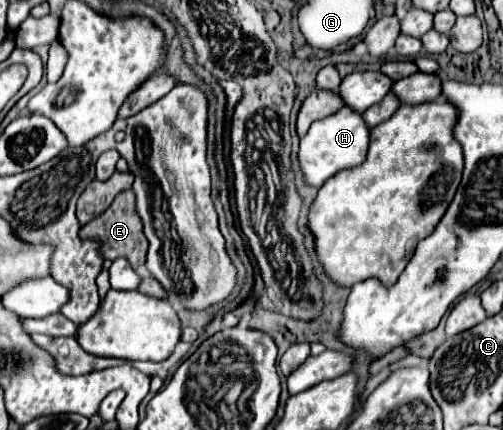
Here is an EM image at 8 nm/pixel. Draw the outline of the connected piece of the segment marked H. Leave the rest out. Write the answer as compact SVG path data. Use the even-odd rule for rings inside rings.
M343 107L335 115L315 121L309 127L307 135L301 139L299 155L297 155L305 185L319 189L337 171L361 165L365 161L367 147L369 147L369 129L365 127L365 123L357 111Z

